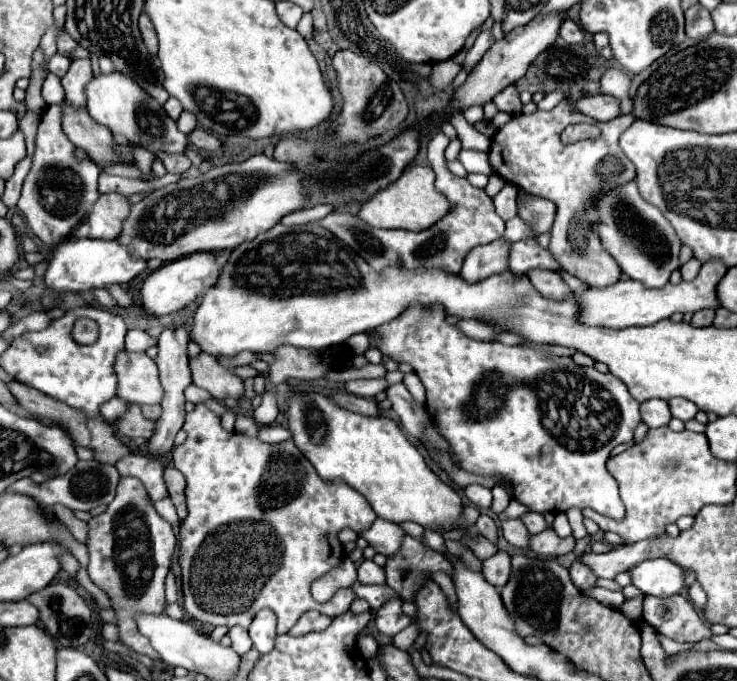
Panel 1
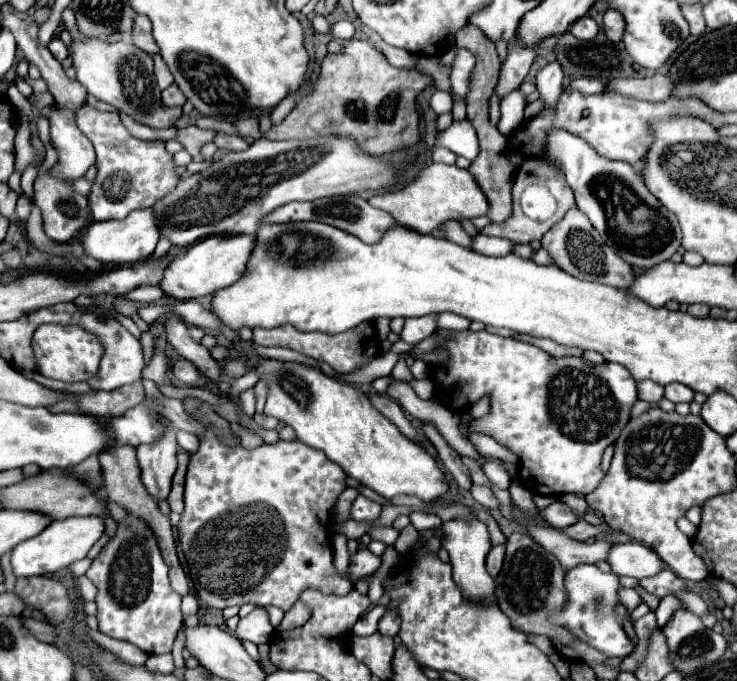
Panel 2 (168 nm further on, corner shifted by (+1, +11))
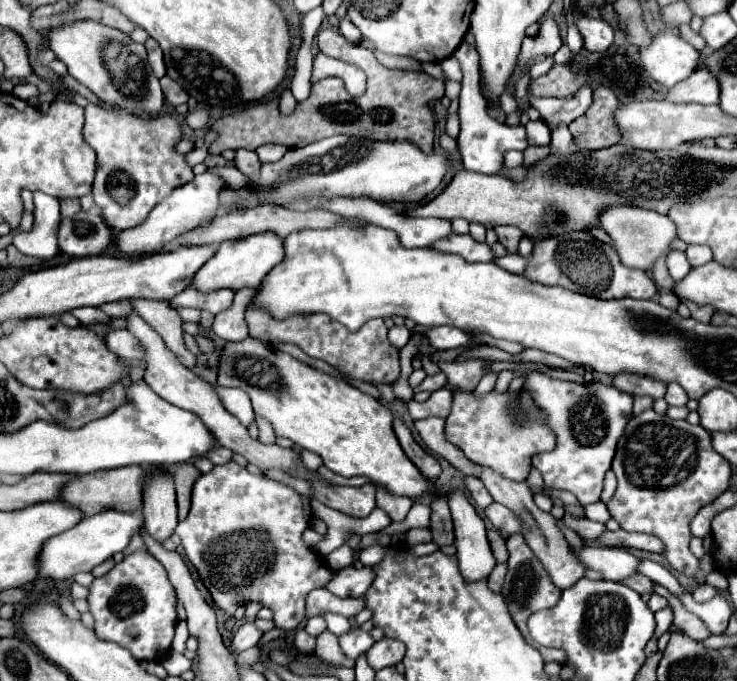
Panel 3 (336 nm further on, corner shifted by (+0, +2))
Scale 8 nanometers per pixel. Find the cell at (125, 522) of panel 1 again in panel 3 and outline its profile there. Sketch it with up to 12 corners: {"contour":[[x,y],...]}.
{"contour":[[127,555],[89,585],[99,639],[137,661],[171,651],[177,597],[161,563]]}

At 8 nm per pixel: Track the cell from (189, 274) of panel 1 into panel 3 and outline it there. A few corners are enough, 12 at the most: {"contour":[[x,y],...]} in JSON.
{"contour":[[259,233],[221,243],[197,271],[207,293],[261,285],[283,261],[283,239]]}

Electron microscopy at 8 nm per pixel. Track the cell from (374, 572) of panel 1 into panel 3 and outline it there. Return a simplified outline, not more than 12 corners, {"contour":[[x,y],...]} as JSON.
{"contour":[[371,567],[335,571],[325,587],[337,597],[361,597]]}

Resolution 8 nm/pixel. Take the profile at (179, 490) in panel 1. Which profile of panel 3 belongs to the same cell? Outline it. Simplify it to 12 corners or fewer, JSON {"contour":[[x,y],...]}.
{"contour":[[191,463],[179,465],[175,491],[179,521],[191,507],[191,489],[199,471]]}

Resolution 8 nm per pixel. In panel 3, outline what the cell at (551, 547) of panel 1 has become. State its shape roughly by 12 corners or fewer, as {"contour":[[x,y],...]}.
{"contour":[[605,531],[601,545],[665,553],[661,539],[645,533]]}

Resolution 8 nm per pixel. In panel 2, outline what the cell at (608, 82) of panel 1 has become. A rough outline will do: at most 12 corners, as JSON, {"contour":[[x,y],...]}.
{"contour":[[578,78],[570,88],[584,94],[600,94],[606,82],[596,78]]}

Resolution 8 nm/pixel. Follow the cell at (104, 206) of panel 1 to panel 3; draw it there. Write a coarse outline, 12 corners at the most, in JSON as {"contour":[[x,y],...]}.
{"contour":[[85,107],[93,199],[115,231],[193,179],[171,113]]}

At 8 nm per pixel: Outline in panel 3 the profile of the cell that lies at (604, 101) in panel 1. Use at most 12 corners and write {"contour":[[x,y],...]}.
{"contour":[[699,67],[667,91],[671,103],[719,103],[717,77]]}

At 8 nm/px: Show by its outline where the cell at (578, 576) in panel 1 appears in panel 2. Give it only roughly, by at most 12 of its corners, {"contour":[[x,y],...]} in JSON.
{"contour":[[594,564],[566,572],[568,602],[550,614],[606,656],[632,642],[614,616],[618,576]]}

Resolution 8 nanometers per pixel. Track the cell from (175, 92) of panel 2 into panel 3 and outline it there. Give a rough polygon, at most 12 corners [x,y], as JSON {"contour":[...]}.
{"contour":[[171,77],[161,79],[169,105],[187,103],[189,95]]}

